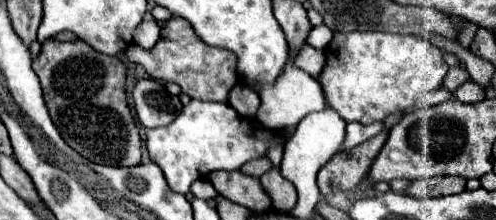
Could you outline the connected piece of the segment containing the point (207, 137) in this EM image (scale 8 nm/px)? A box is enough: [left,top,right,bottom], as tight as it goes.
[147,100,271,194]

